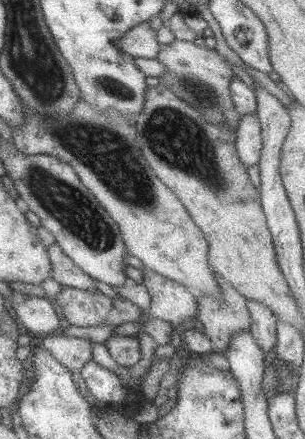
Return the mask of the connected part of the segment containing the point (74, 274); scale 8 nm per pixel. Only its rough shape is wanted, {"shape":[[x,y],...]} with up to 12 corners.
{"shape":[[48,245],[54,278],[62,286],[96,288],[61,248]]}

